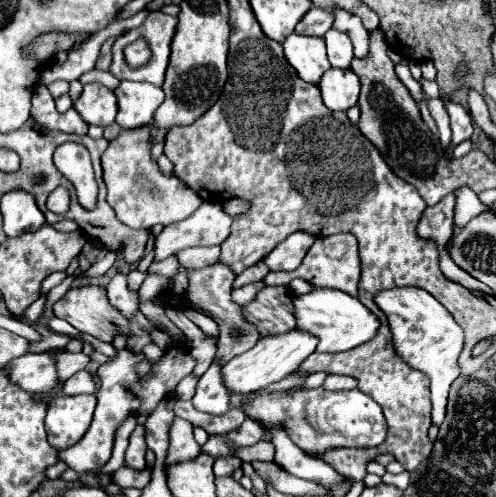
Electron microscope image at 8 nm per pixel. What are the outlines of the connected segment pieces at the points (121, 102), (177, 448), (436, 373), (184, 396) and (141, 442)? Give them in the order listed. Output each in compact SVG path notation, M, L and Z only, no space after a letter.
M120 82L114 94L118 98L116 122L126 130L150 126L156 108L164 100L162 88L146 82Z
M174 418L170 428L170 448L166 464L174 464L180 460L190 460L200 454L201 448L193 435L193 426L182 418Z
M398 286L390 290L382 290L374 302L378 308L386 314L390 332L392 332L392 344L400 358L406 360L412 368L424 372L430 378L430 392L432 392L432 422L442 424L446 416L446 400L450 384L458 378L458 356L460 348L464 344L462 328L456 324L456 320L448 314L448 310L434 300L426 290L414 288L414 286Z
M193 373L185 377L176 387L176 397L183 401L192 400L198 380L199 378L196 377Z
M138 424L136 430L132 432L130 444L126 448L126 466L134 468L134 470L144 470L146 468L144 452L146 452L146 428L144 428L144 424Z

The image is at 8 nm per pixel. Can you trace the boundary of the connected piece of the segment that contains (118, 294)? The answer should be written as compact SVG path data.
M116 274L106 286L106 291L108 302L110 302L120 314L131 320L138 310L138 294L128 290L126 274Z

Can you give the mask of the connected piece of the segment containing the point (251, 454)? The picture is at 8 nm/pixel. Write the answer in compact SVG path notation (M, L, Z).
M260 441L249 447L237 448L234 456L240 458L243 462L253 461L273 461L275 448L272 442Z

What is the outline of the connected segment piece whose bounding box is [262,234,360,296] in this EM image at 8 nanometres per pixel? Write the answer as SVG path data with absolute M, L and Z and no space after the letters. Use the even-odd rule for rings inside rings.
M334 234L326 238L316 238L312 248L308 250L302 266L294 272L268 272L264 276L266 286L288 286L294 278L302 278L310 282L314 288L334 288L342 290L350 296L358 294L358 278L360 278L360 256L358 256L358 240L352 234Z

